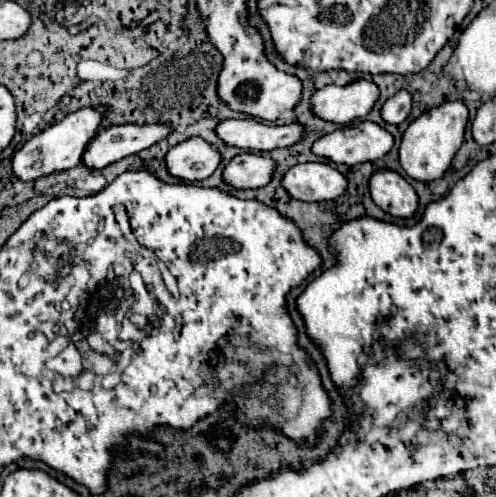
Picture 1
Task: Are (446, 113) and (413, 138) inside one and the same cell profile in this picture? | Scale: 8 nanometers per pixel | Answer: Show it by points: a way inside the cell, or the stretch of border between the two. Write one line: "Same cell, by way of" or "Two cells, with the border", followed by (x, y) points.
Same cell, by way of (413, 137)

